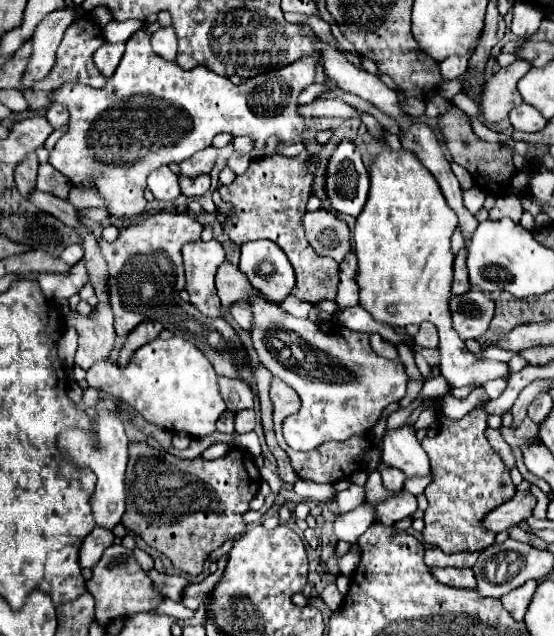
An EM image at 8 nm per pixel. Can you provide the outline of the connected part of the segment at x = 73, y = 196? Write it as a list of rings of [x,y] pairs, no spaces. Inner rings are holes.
[[[80,185],[80,187],[72,187],[70,189],[70,195],[68,195],[68,201],[76,207],[76,209],[82,209],[82,207],[100,207],[102,201],[98,199],[96,191],[92,185]]]

